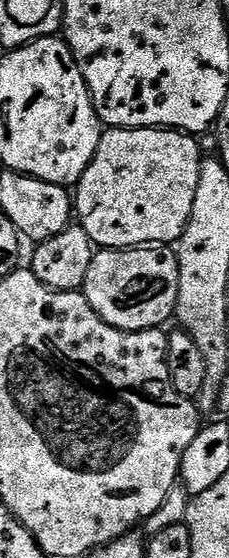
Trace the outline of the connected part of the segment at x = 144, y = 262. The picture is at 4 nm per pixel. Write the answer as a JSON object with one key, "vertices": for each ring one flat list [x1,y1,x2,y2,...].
{"vertices":[[102,249,88,265,88,277,80,288,88,305,110,327,121,331,153,331,179,306,177,254,170,249]]}

